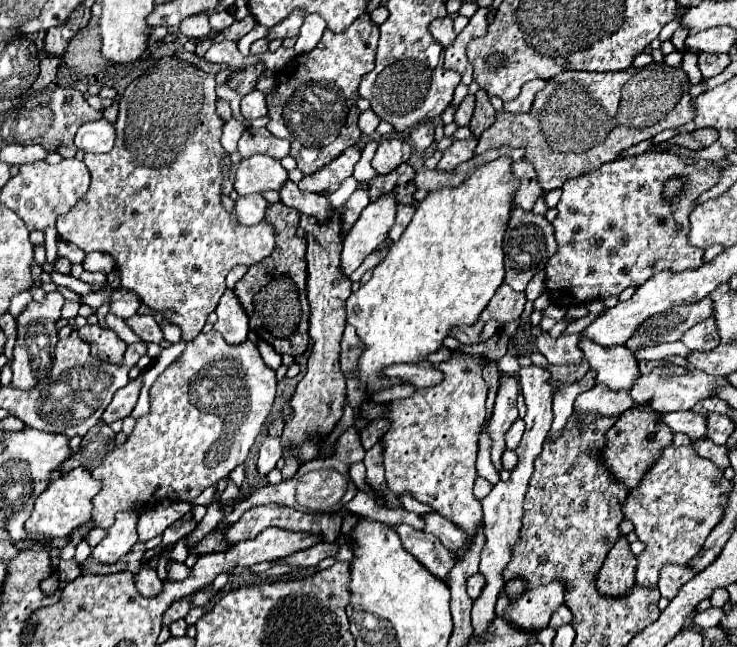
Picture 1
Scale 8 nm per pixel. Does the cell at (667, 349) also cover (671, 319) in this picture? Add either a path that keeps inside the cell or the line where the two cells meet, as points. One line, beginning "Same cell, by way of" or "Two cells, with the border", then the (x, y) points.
Two cells, with the border (633, 352), (637, 351), (637, 349), (641, 347), (655, 347), (666, 342), (676, 342), (681, 340)

